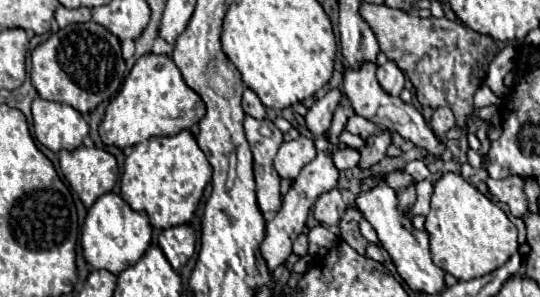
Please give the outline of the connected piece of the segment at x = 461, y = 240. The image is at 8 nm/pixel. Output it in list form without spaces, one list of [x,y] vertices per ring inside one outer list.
[[[444,173],[434,183],[430,213],[426,215],[426,231],[430,233],[434,263],[460,281],[492,273],[518,251],[516,225],[498,205],[456,173]]]

